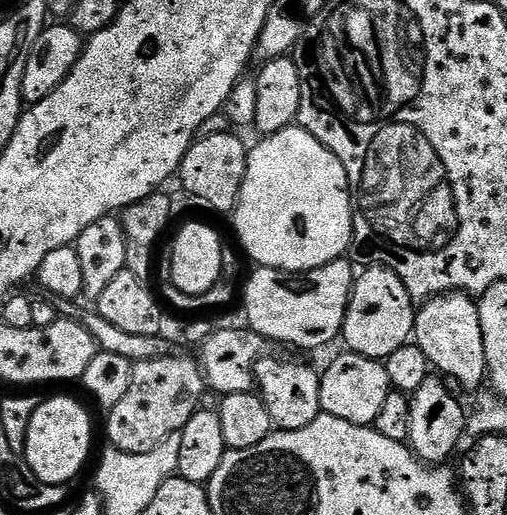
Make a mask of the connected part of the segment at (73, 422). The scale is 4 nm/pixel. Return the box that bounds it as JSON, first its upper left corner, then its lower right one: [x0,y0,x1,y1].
[23,395,93,487]

